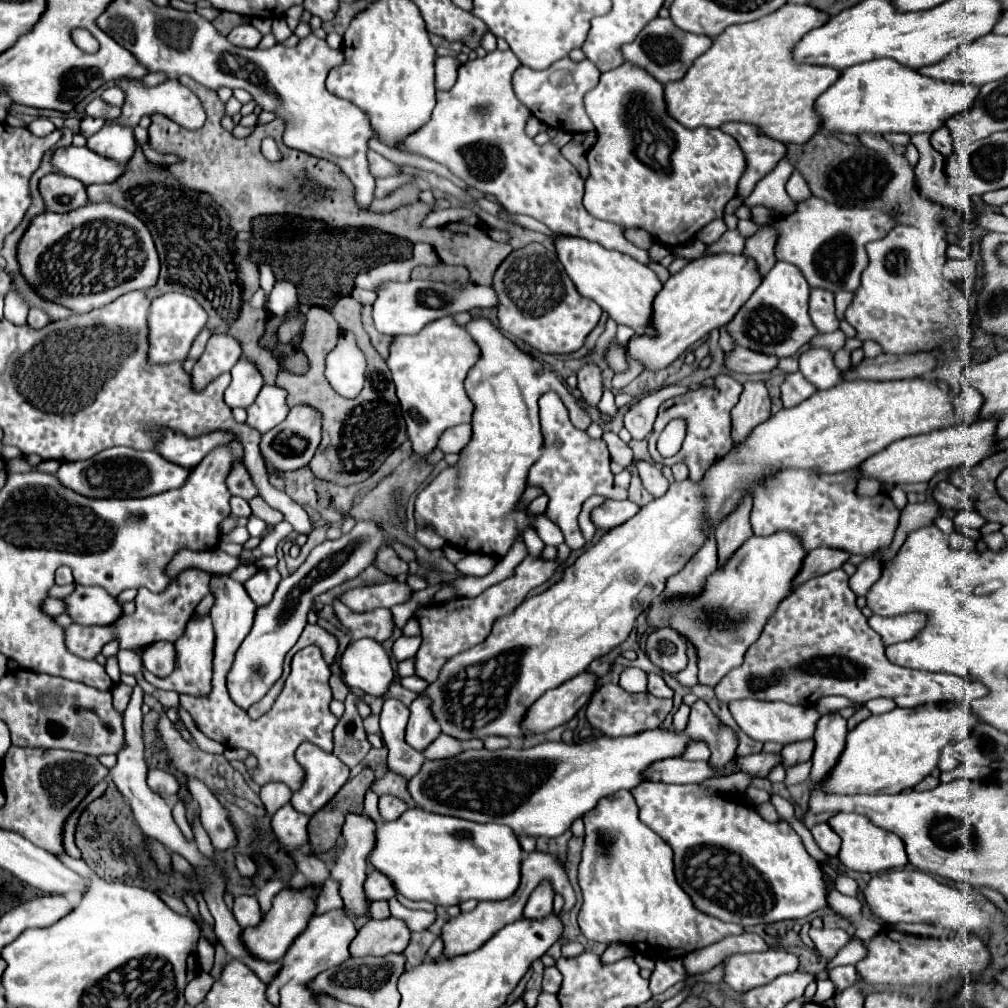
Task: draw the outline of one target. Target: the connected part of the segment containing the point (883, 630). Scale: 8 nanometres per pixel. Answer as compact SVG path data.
M911 612L907 616L895 616L895 618L871 616L869 626L881 636L883 646L889 646L911 640L925 626L925 618L927 616L921 612Z

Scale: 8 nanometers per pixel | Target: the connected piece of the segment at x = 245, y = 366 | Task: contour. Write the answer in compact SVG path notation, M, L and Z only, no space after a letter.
M241 358L233 366L231 376L233 380L225 390L225 402L229 404L229 408L237 408L237 406L247 408L249 404L253 404L261 386L265 384L261 372L257 372L257 366L251 360Z

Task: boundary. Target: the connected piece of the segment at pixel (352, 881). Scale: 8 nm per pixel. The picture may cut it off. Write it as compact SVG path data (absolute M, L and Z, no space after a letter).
M347 816L347 822L343 826L343 838L345 838L345 850L339 854L337 862L331 868L331 878L335 878L341 884L341 896L345 902L345 908L351 910L355 916L363 916L367 910L365 904L365 892L363 892L363 882L365 882L365 870L367 870L367 856L375 848L375 822L367 816Z

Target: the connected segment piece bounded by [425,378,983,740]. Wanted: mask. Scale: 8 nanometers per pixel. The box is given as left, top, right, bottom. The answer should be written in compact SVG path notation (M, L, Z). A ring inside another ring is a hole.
M907 378L897 382L845 380L829 390L815 392L795 408L779 410L767 422L759 424L743 444L735 446L723 460L719 460L705 474L705 480L673 482L665 496L643 506L631 520L609 530L595 546L585 550L573 566L565 568L563 578L557 584L543 594L527 598L511 614L497 618L485 642L447 660L439 678L425 690L425 696L431 700L429 708L441 726L441 732L457 740L483 740L487 736L523 738L525 730L521 728L521 722L529 706L547 690L557 688L565 680L585 672L593 660L605 656L611 648L625 642L635 618L663 594L667 578L679 572L703 546L703 526L707 524L703 520L703 512L717 526L721 518L725 518L739 504L745 492L753 492L765 476L777 474L781 468L811 468L827 474L845 472L857 468L861 462L865 462L865 458L885 450L895 440L953 424L975 422L981 406L983 396L977 390L969 392L967 396L961 388L951 388L945 384L941 386L931 378Z

